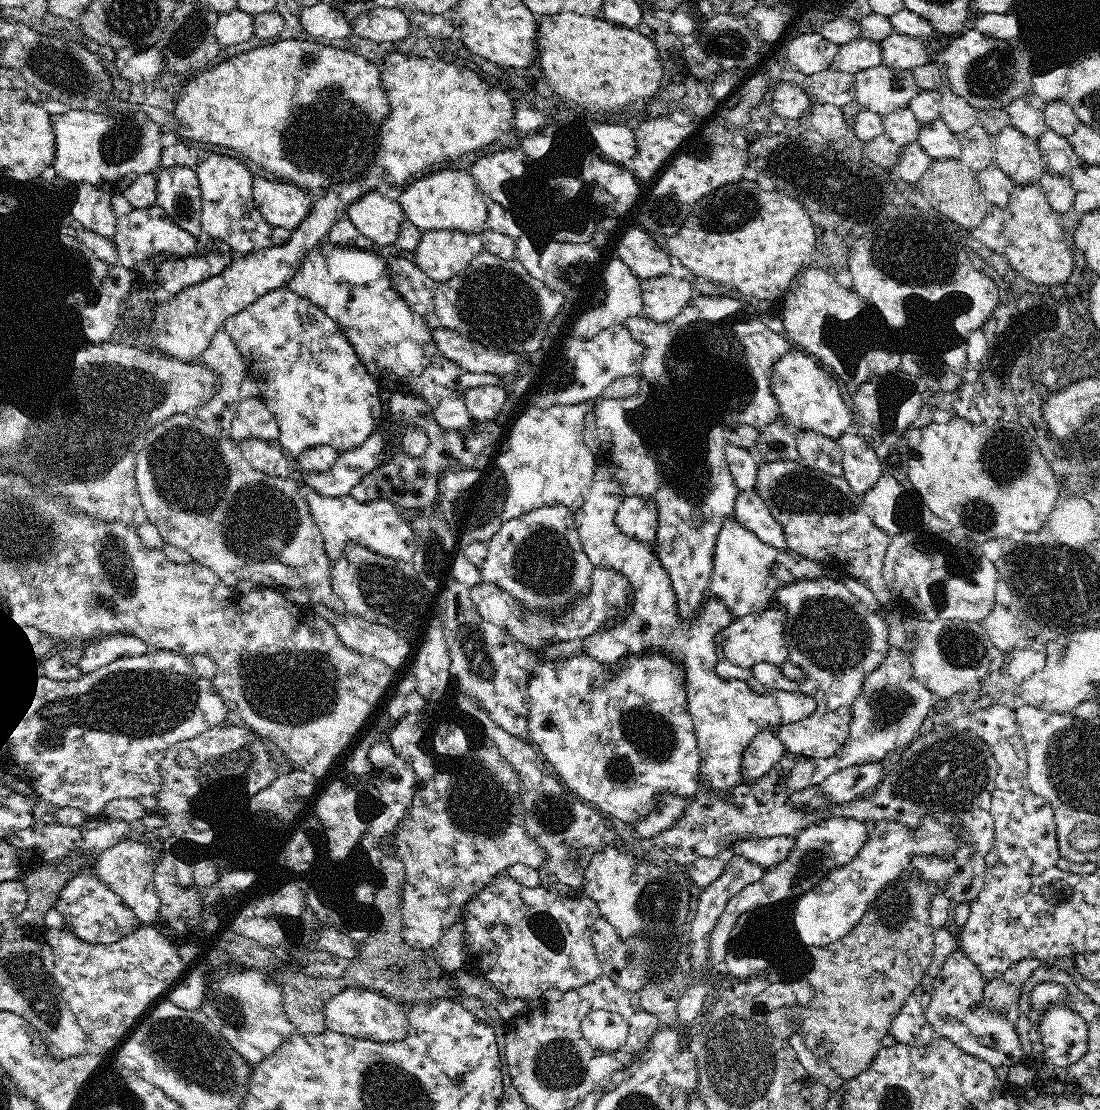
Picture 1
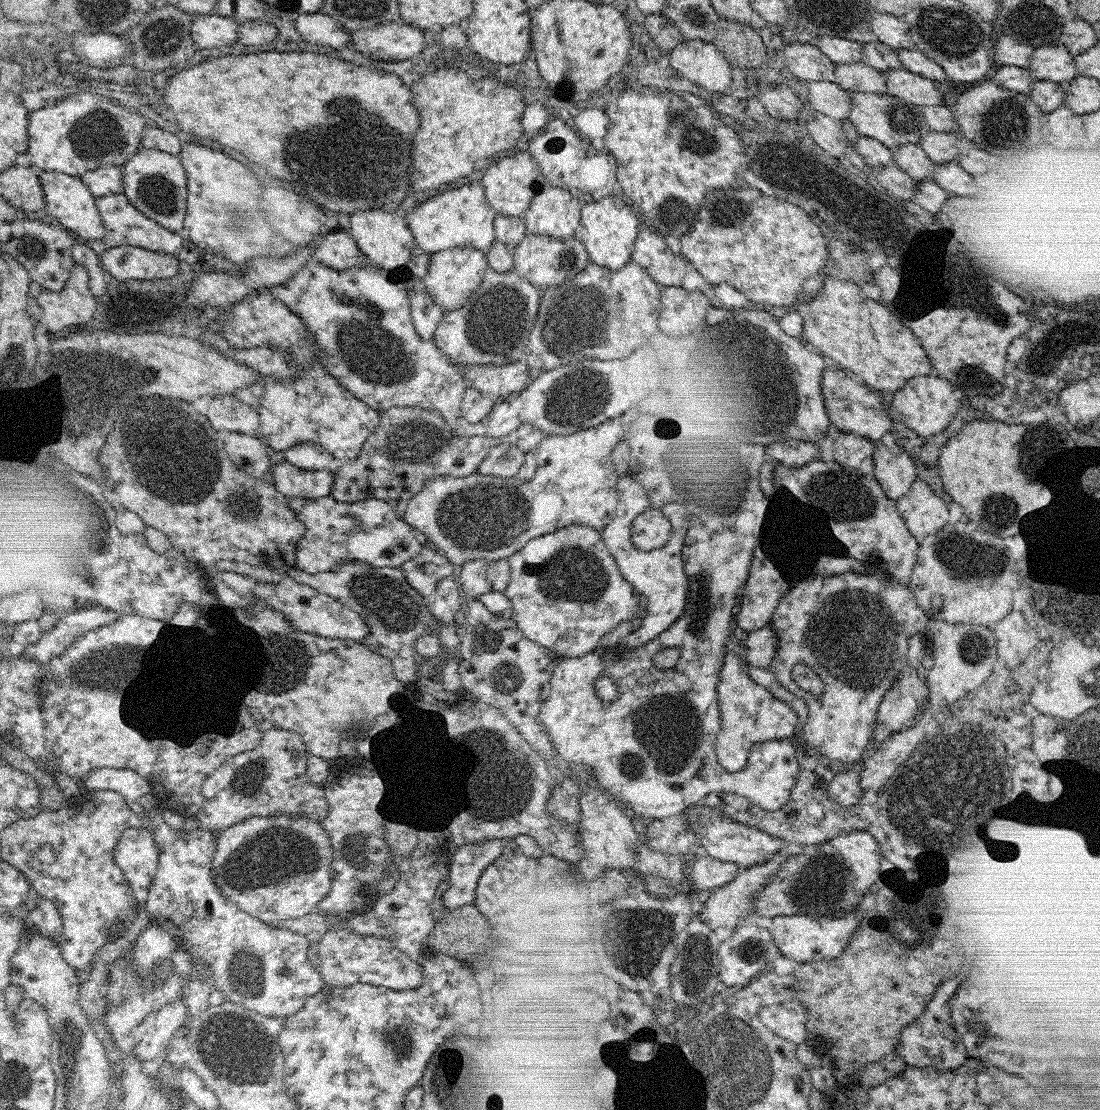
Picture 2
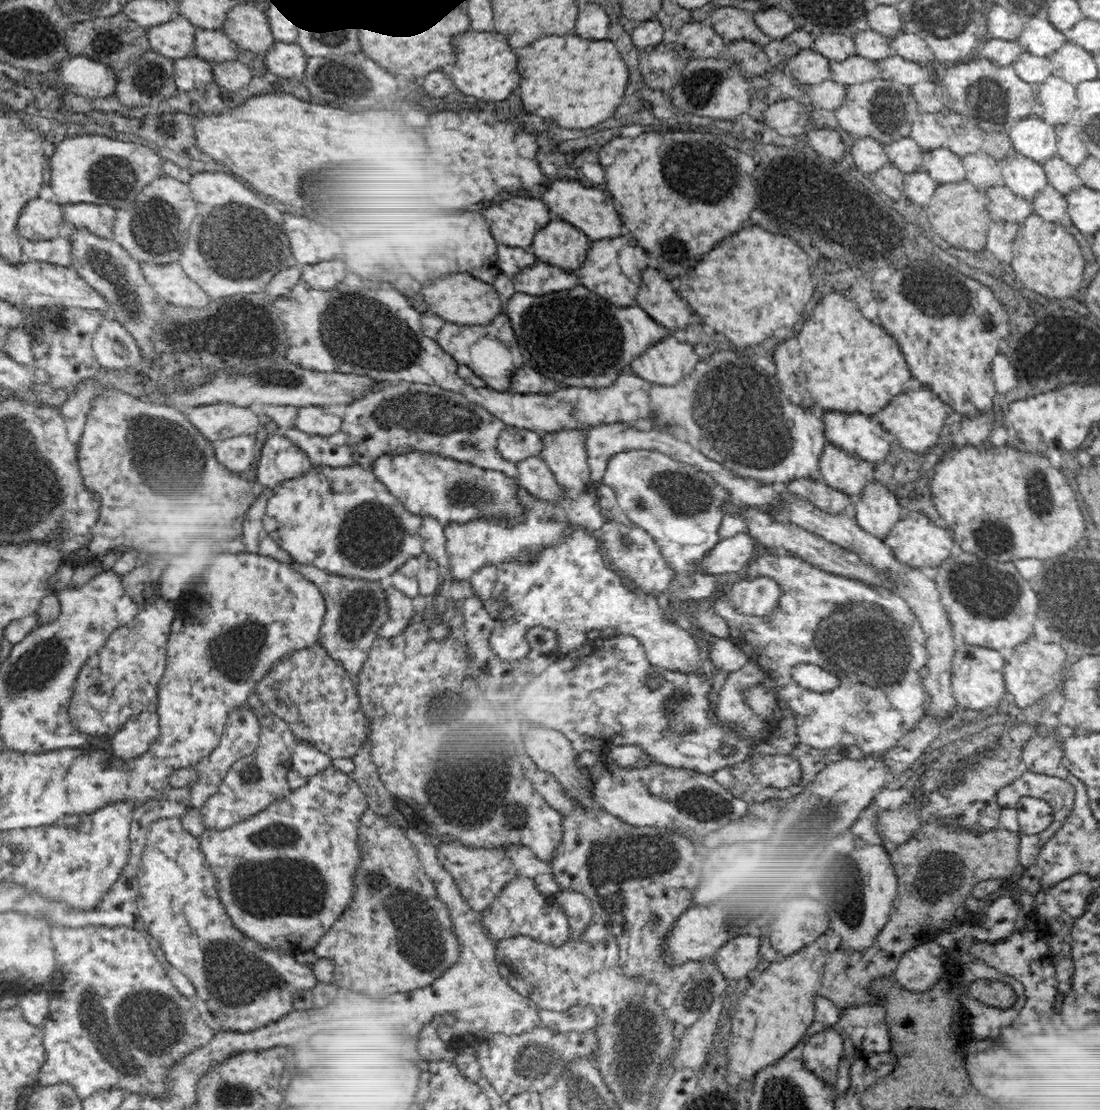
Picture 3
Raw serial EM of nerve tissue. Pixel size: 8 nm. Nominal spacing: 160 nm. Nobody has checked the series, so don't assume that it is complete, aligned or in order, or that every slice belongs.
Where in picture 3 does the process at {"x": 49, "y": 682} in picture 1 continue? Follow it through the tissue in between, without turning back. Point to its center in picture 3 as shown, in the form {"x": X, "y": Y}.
{"x": 123, "y": 679}

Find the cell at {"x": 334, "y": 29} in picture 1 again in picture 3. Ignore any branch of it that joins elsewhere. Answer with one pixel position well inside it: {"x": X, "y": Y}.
{"x": 288, "y": 60}

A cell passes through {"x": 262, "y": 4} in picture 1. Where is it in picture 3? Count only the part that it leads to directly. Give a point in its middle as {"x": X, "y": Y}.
{"x": 211, "y": 46}

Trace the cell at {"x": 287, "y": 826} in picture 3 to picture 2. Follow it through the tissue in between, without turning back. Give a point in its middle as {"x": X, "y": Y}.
{"x": 275, "y": 864}

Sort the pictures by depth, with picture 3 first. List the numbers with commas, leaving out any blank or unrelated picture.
3, 2, 1

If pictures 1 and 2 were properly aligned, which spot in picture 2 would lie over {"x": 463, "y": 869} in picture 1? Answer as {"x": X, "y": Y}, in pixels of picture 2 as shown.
{"x": 466, "y": 835}

